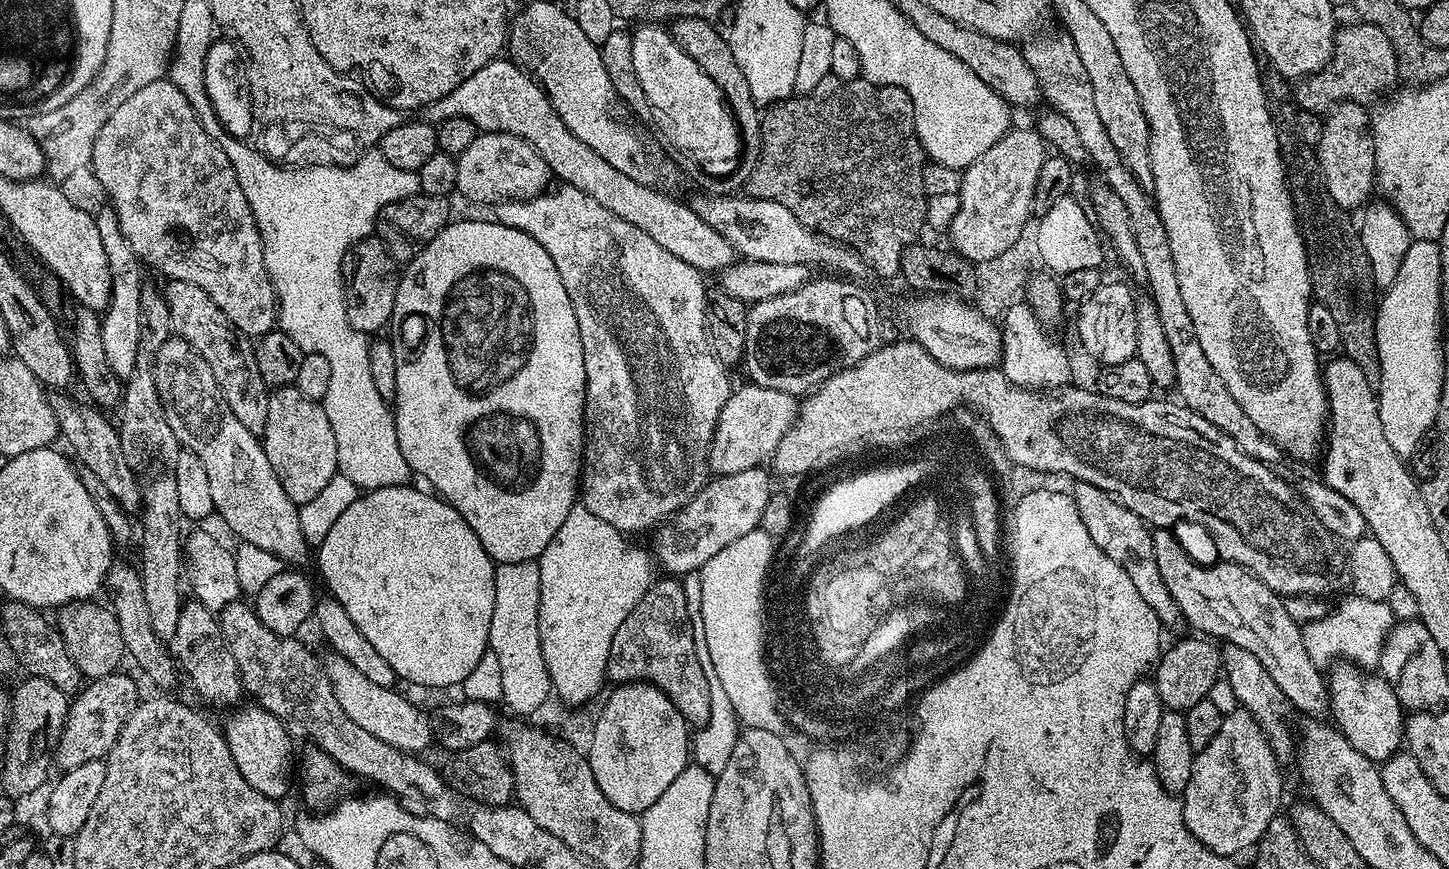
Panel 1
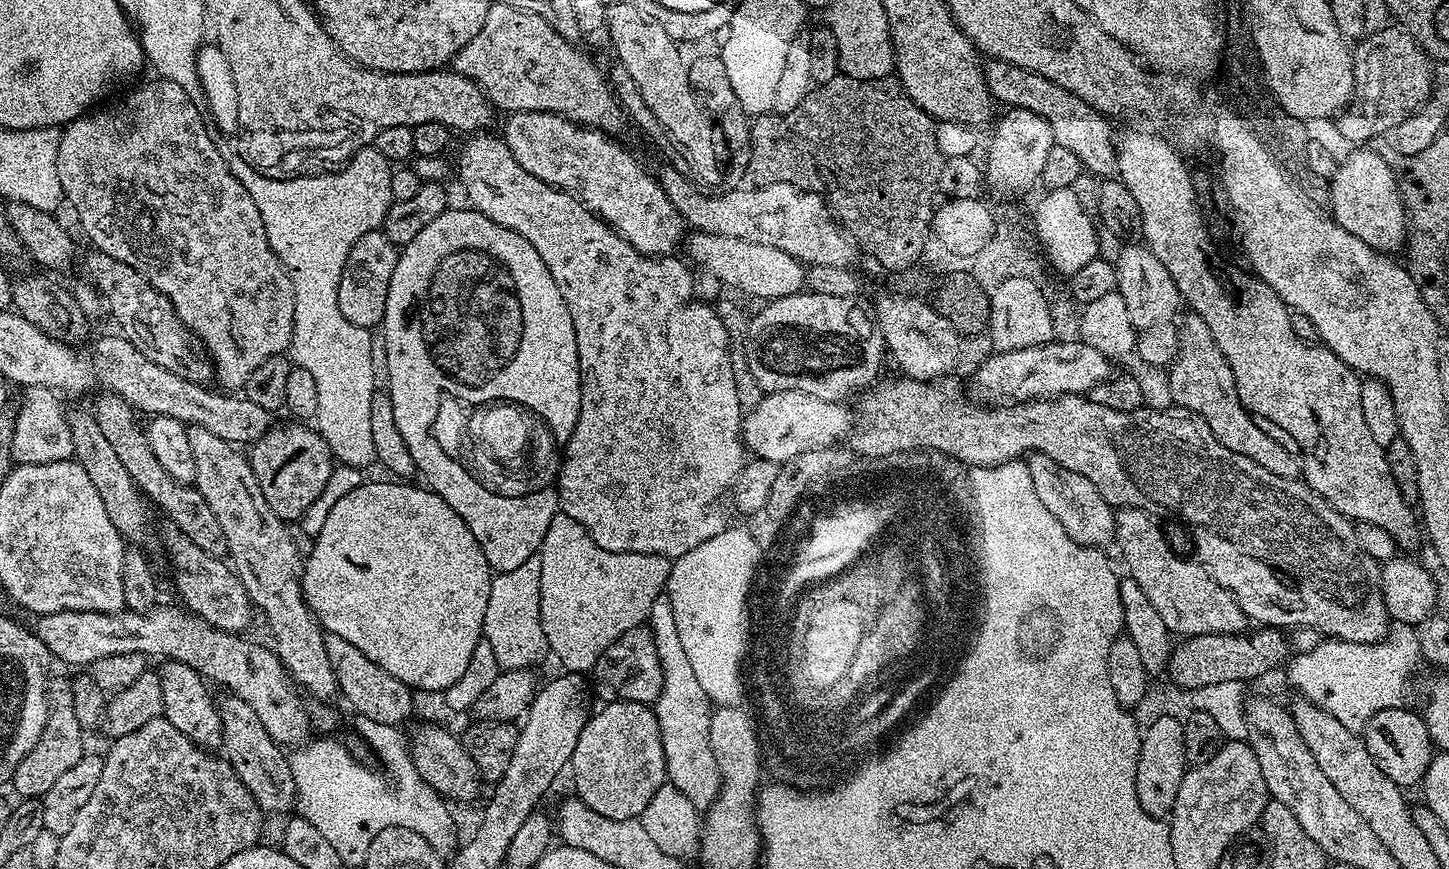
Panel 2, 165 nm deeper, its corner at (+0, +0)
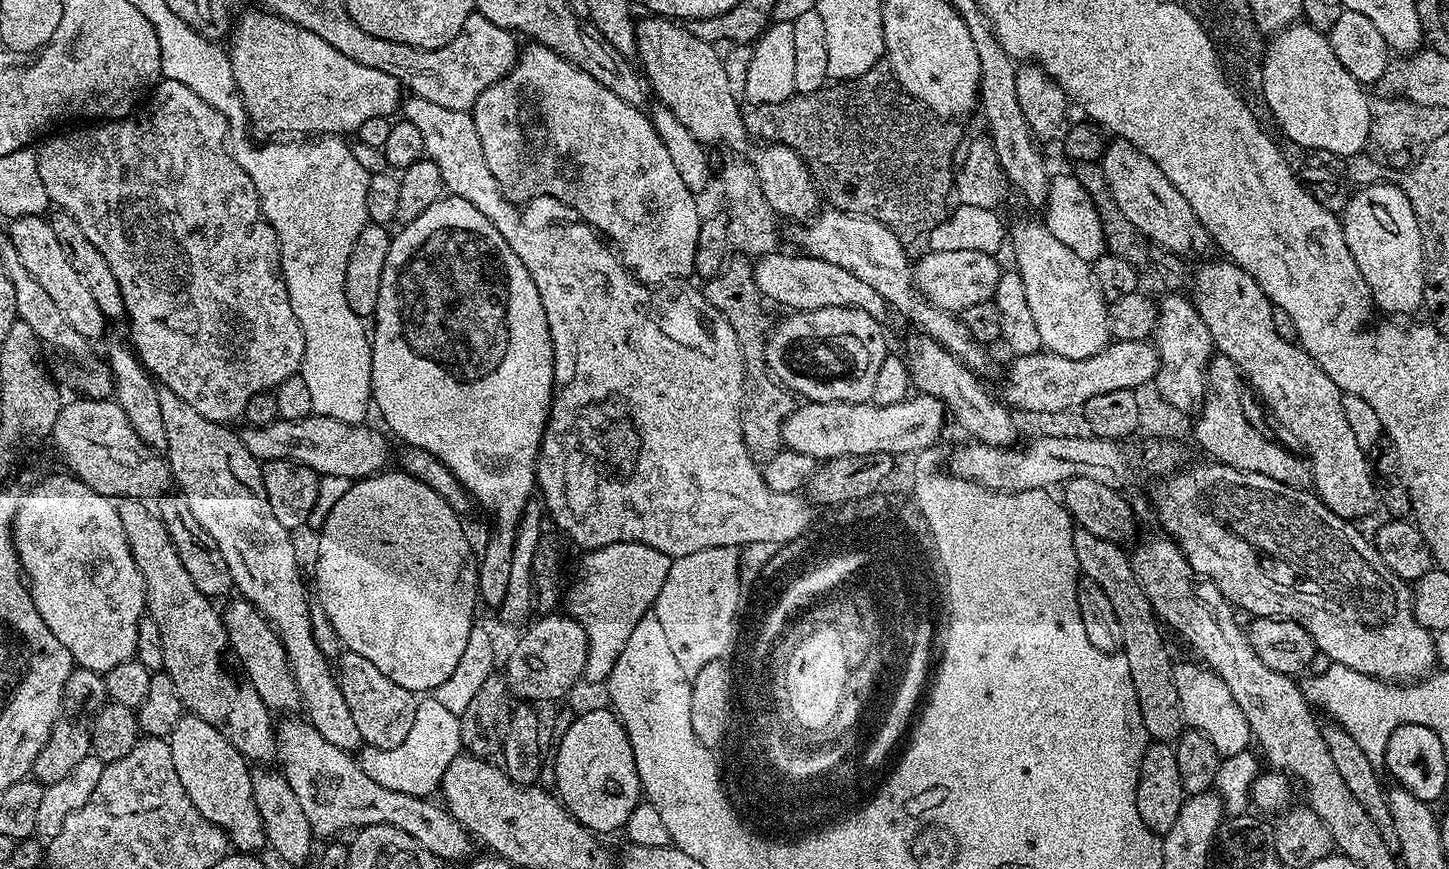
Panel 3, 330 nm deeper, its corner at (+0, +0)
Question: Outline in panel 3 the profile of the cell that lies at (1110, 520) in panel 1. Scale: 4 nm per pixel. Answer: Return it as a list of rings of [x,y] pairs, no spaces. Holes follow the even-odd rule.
[[[915,334],[908,340],[908,373],[912,375],[912,387],[917,393],[933,396],[944,401],[950,416],[957,420],[973,441],[1007,448],[1015,445],[1016,424],[1012,421],[1013,413],[1007,403],[999,399],[992,400],[992,396],[980,385],[981,377],[958,359],[950,350],[946,350],[934,338],[923,334]]]

